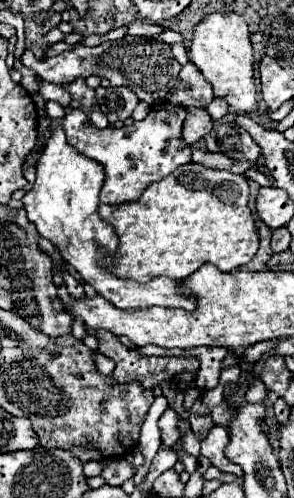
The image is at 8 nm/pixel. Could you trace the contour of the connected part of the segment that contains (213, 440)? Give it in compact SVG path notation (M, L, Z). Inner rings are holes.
M212 427L208 437L202 441L202 455L210 459L212 455L212 463L222 469L222 471L232 471L236 473L239 479L243 479L244 473L241 467L236 467L232 463L228 463L228 459L224 459L224 447L228 445L228 431L224 427Z

